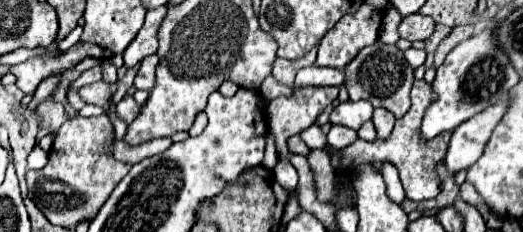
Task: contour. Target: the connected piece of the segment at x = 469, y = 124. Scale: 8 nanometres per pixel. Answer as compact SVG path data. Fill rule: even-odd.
M498 102L482 110L474 120L466 120L460 124L450 138L448 152L444 158L444 166L450 174L470 168L482 154L492 130L500 122L500 116L506 112L506 102Z

